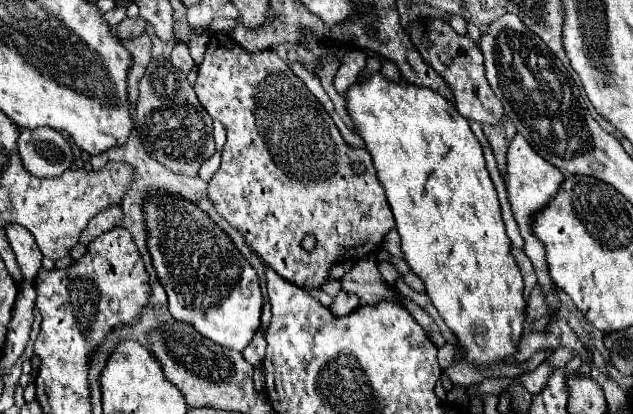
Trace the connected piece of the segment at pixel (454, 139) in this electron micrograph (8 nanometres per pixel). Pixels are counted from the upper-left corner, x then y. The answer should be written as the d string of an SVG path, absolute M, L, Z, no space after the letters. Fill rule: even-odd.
M374 74L364 84L352 84L346 94L346 108L378 168L378 178L386 190L396 230L402 238L404 260L424 282L428 298L464 348L464 356L470 364L482 368L512 358L518 352L528 310L524 284L510 252L510 240L504 230L494 184L486 170L482 146L470 130L468 120L440 94L412 84L390 84L380 74Z

